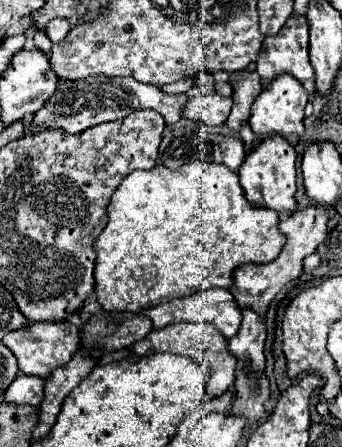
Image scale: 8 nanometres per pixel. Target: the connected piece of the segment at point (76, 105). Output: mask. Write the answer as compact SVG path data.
M120 76L100 78L98 88L92 86L92 90L88 90L82 84L64 84L62 88L58 88L58 92L42 106L42 110L36 112L34 124L38 128L62 128L68 134L78 134L96 124L120 120L142 108L152 108L164 116L166 124L174 124L182 118L182 104L186 104L186 100L188 100L186 94L178 94L178 96L166 94L152 84L142 84L128 76L126 78L120 78Z

